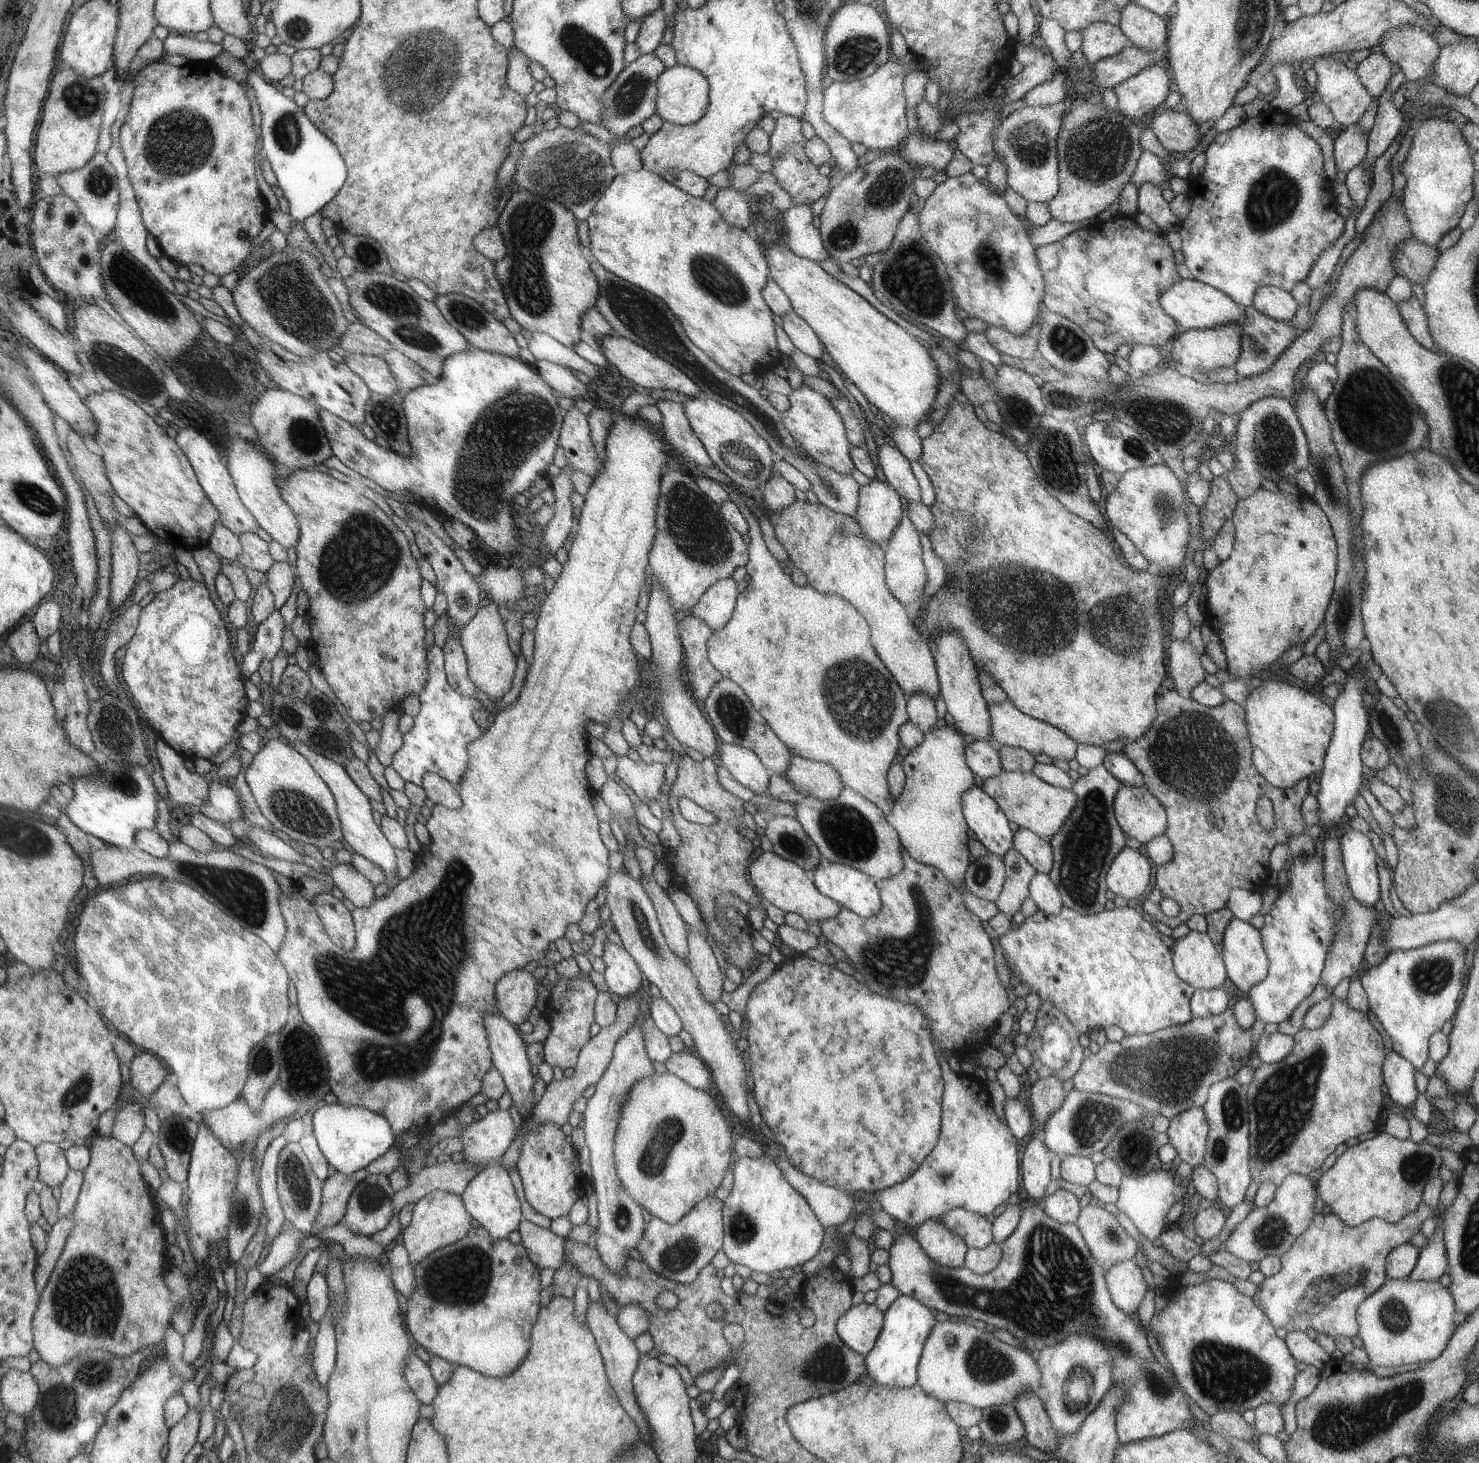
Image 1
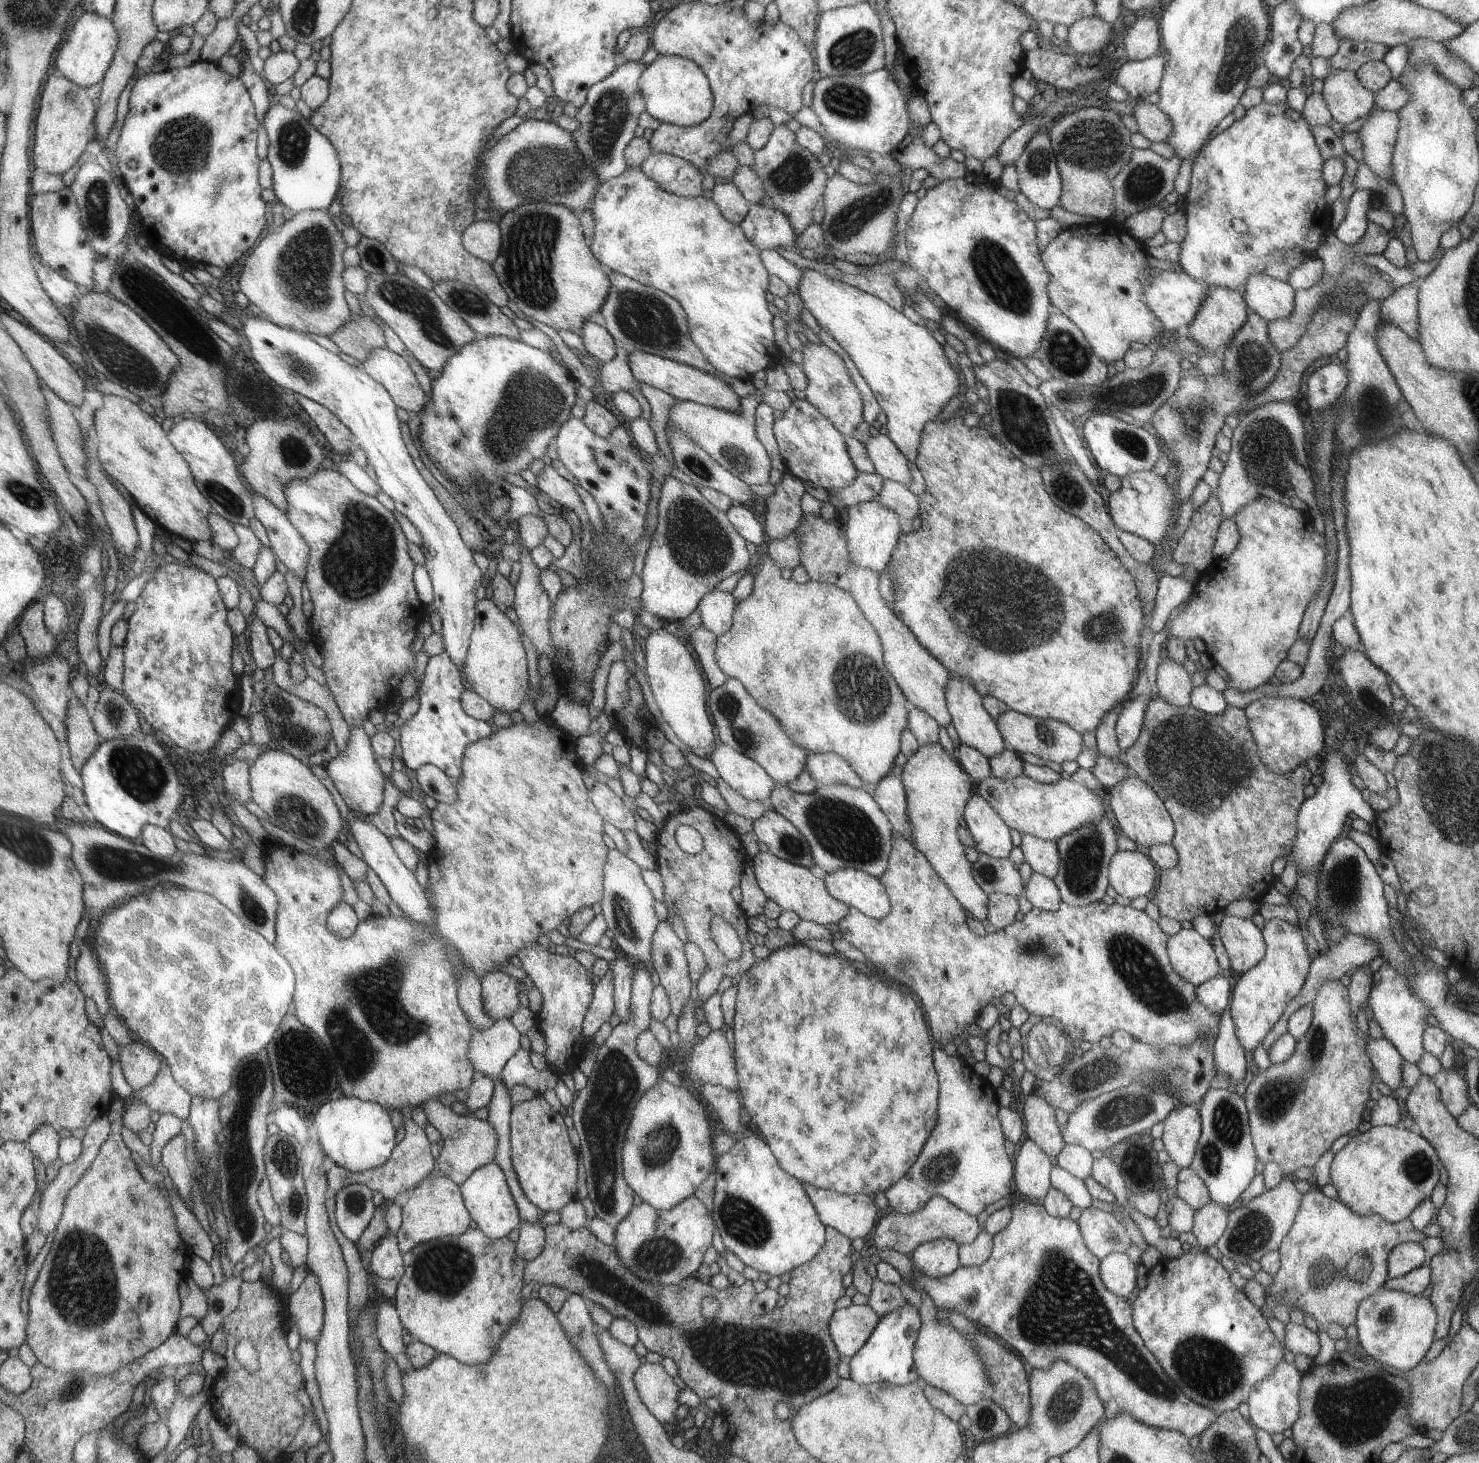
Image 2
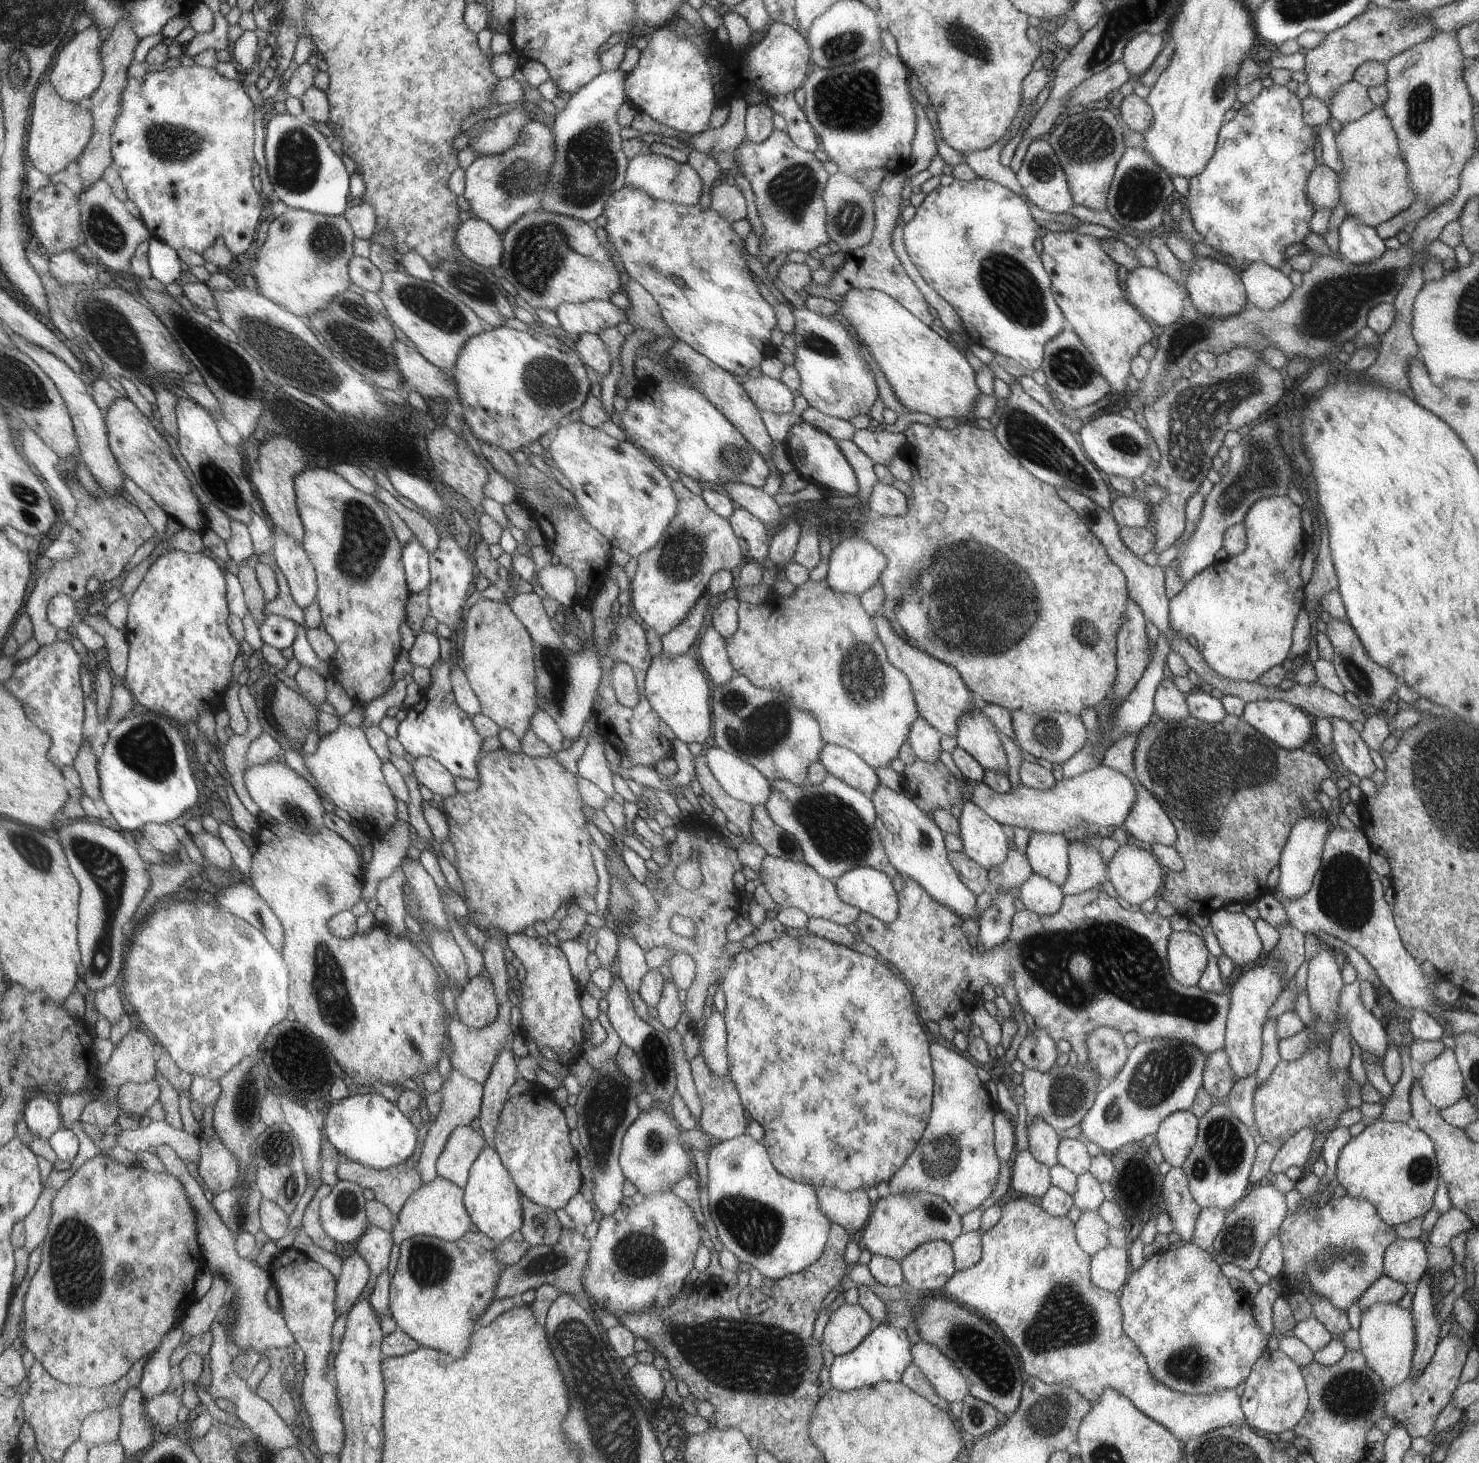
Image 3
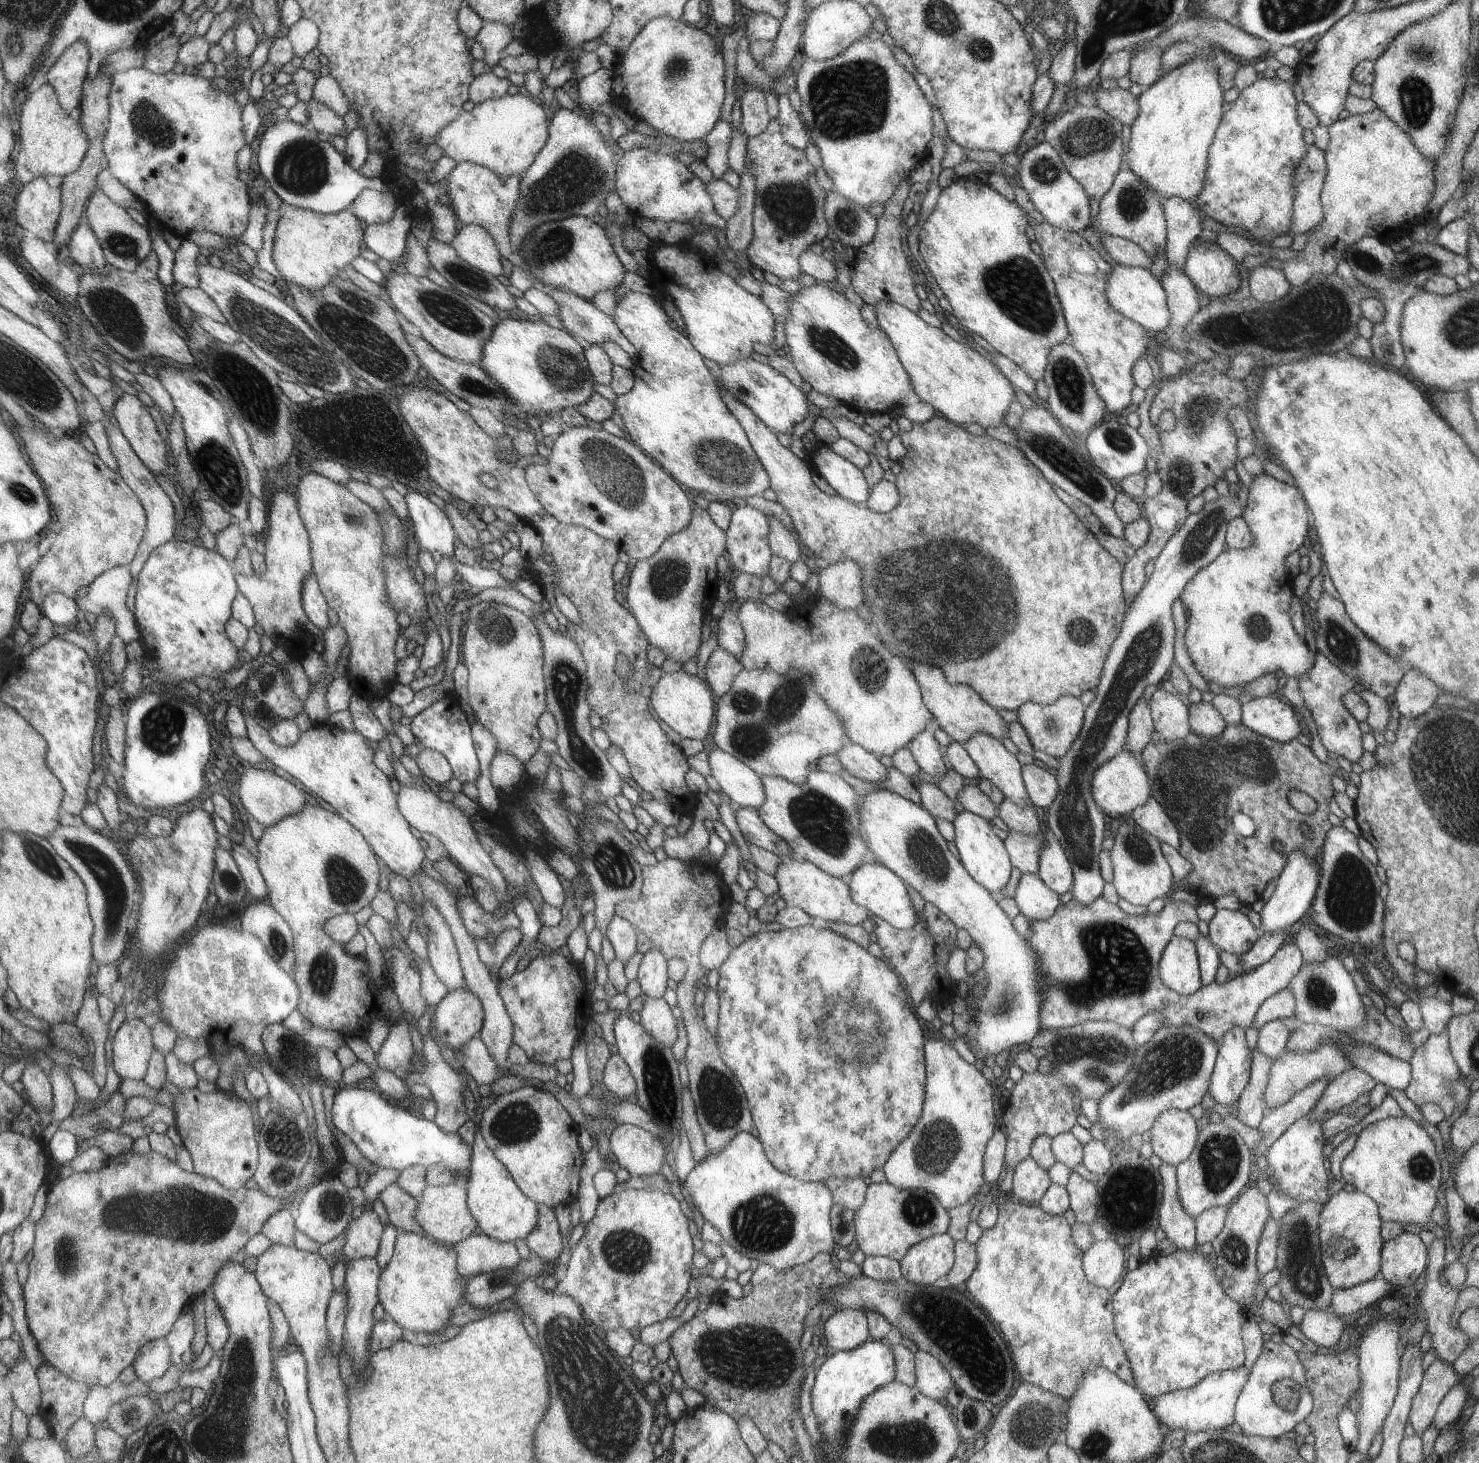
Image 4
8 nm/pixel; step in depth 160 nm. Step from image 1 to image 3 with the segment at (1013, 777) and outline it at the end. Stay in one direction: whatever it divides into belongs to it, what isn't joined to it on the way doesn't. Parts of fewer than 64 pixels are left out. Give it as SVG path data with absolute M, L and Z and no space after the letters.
M1105 765L1096 766L1090 771L1082 772L1073 778L1058 780L1048 791L1032 789L1019 783L1007 792L995 792L985 783L979 781L969 789L971 800L999 824L1028 829L1033 833L1057 833L1061 835L1069 829L1088 825L1121 825L1130 814L1130 808L1137 800L1137 792L1132 781Z

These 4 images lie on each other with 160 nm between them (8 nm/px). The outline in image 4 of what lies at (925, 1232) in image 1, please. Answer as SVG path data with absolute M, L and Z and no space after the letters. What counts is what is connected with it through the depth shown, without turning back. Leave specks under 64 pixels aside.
M945 1232L923 1239L899 1261L902 1279L916 1285L935 1285L954 1266L954 1240Z

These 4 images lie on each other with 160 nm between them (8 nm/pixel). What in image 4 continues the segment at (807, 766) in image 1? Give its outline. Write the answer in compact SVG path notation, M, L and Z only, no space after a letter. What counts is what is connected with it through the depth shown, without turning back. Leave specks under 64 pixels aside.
M847 742L834 754L838 756L842 772L847 771L847 774L859 780L876 783L887 776L885 767L877 760L875 754L867 752L859 745Z

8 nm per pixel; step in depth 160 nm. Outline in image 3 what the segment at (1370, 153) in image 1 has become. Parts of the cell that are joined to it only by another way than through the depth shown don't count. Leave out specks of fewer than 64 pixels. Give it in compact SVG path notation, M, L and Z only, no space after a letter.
M1345 217L1338 226L1338 251L1346 258L1346 262L1353 264L1361 264L1375 257L1378 257L1386 250L1383 245L1383 240L1379 238L1378 233L1373 227L1366 227L1365 224L1360 223L1359 220L1353 217Z

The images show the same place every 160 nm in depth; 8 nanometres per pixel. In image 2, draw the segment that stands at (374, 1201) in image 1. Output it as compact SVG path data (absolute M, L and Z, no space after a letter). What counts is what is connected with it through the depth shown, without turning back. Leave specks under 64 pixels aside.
M354 1183L343 1186L336 1195L335 1216L347 1240L357 1240L367 1231L376 1212L373 1190L367 1184Z

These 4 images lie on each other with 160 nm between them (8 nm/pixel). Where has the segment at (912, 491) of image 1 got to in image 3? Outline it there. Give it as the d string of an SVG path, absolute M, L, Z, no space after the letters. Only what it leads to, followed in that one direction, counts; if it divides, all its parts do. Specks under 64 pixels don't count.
M881 428L870 432L866 429L855 429L850 438L875 464L889 466L894 454L899 454L906 442L901 430L888 433Z

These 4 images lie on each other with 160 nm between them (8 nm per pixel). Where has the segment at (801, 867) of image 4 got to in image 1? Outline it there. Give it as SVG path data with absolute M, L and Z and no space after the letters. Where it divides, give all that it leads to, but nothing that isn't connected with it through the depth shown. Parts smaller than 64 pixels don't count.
M758 852L751 862L750 872L752 884L755 884L759 895L763 896L767 904L779 908L784 914L795 913L807 922L820 923L821 920L837 916L841 910L837 902L818 892L814 882L807 878L805 870L773 852Z

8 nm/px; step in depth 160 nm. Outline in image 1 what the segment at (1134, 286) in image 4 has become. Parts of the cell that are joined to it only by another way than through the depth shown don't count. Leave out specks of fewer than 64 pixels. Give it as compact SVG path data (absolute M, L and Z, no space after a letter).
M1179 278L1179 280L1175 280L1175 284L1171 284L1171 287L1159 296L1158 304L1180 330L1214 328L1217 324L1238 324L1238 322L1243 322L1241 320L1246 319L1245 312L1243 318L1239 306L1226 293L1194 279Z

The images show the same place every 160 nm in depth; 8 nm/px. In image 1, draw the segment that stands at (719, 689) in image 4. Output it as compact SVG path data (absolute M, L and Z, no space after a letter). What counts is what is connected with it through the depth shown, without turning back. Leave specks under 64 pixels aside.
M692 614L683 616L678 622L683 648L686 649L687 675L691 676L691 691L695 699L705 701L713 684L722 679L721 674L709 663L706 642L711 636L709 626Z

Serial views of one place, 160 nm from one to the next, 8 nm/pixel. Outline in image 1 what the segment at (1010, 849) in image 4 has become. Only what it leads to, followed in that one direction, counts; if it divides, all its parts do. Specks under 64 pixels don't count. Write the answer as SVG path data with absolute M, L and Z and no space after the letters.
M988 853L973 859L965 870L965 886L973 896L995 903L1005 882L1005 868L999 856Z

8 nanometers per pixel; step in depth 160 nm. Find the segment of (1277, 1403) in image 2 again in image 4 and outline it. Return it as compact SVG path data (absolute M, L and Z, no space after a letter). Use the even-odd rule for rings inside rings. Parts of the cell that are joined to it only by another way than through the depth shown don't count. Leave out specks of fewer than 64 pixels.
M1265 1341L1262 1344L1261 1353L1249 1372L1249 1378L1243 1385L1242 1392L1234 1404L1234 1422L1241 1428L1243 1434L1260 1436L1263 1438L1277 1439L1281 1434L1289 1432L1295 1424L1305 1420L1311 1410L1311 1392L1306 1387L1306 1370L1297 1360L1297 1354L1285 1343L1273 1343ZM1275 1380L1288 1380L1295 1388L1295 1397L1291 1404L1293 1410L1282 1410L1271 1397L1271 1384Z

